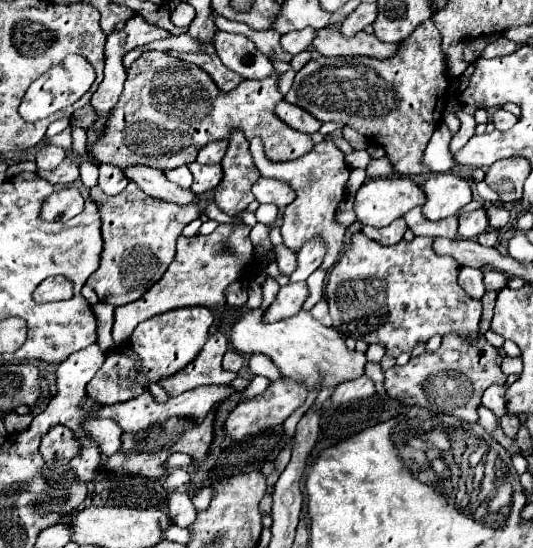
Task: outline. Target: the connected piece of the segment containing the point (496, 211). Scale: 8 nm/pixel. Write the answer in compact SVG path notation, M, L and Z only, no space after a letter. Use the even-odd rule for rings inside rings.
M489 207L487 217L489 217L489 225L497 227L497 229L501 229L509 223L509 211L505 207Z

